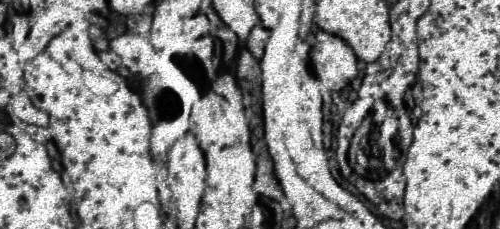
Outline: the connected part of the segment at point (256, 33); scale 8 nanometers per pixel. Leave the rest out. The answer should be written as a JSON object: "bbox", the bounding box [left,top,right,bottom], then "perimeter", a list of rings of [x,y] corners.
{"bbox":[244,27,268,59],"perimeter":[[[254,27],[248,35],[248,39],[244,41],[244,49],[250,51],[256,59],[260,59],[264,55],[264,45],[268,39],[268,31],[262,27]]]}

